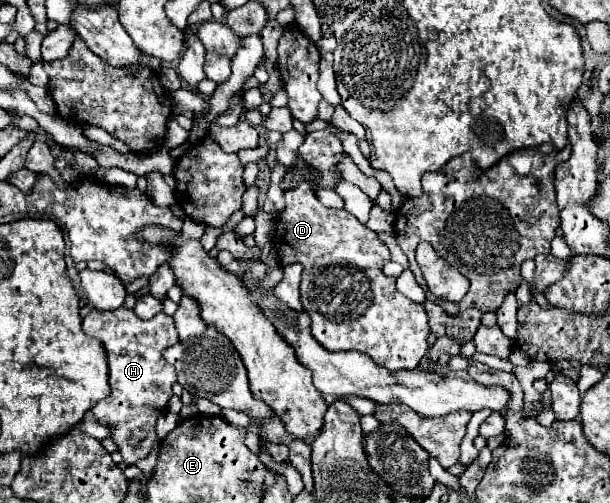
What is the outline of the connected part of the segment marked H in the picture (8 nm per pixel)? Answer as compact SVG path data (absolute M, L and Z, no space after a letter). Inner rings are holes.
M120 307L116 311L98 311L92 309L84 321L82 321L84 331L90 337L96 337L104 343L106 349L106 359L108 359L108 383L110 383L110 395L106 399L102 399L94 409L92 415L98 423L104 423L110 427L110 439L118 445L124 461L140 461L146 459L152 453L154 443L158 443L158 435L156 435L156 421L162 415L162 411L166 411L172 393L172 385L176 383L176 369L164 361L162 351L172 347L174 343L178 343L178 333L174 329L174 319L164 315L164 313L156 313L152 319L142 321L134 315L132 309Z

